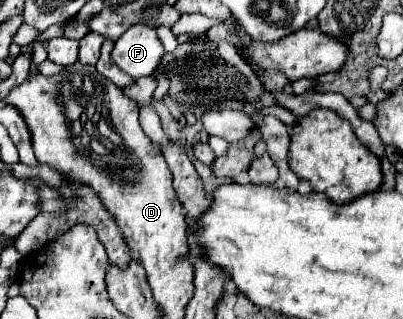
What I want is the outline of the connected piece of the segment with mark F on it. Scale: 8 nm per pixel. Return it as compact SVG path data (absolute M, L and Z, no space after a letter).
M144 24L130 26L116 42L112 50L112 62L130 74L132 78L150 76L164 54L156 30Z

